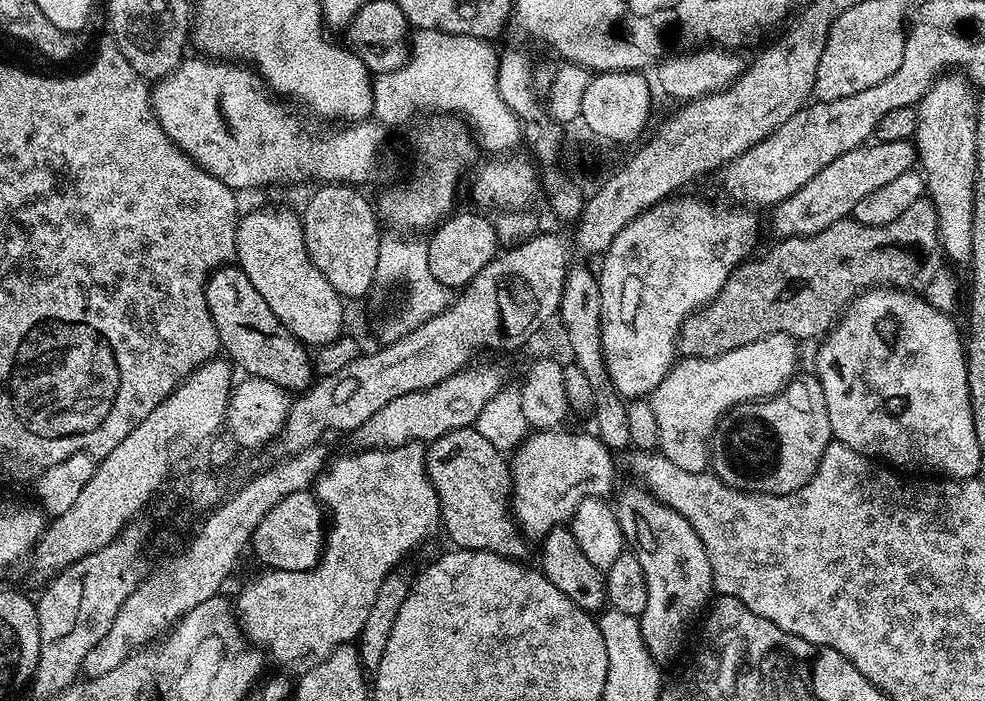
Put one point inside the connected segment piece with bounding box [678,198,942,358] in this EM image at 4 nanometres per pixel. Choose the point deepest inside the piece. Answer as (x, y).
(803, 284)

